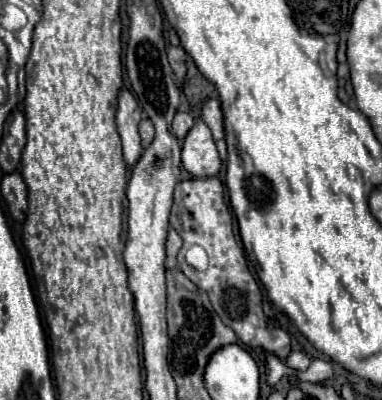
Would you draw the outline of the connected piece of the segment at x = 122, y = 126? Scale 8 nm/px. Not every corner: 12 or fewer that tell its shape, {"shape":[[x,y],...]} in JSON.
{"shape":[[123,87],[115,113],[129,167],[143,151],[137,133],[141,107]]}

